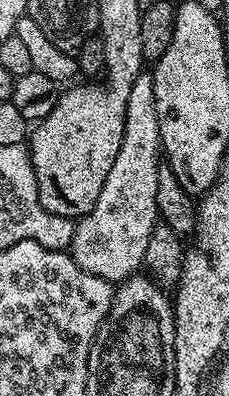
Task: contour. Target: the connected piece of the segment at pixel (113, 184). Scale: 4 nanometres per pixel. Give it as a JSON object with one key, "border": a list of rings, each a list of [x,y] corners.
{"border":[[[143,73],[132,81],[132,93],[128,93],[124,113],[124,141],[120,141],[120,153],[116,153],[116,161],[112,161],[104,189],[100,189],[96,205],[74,225],[68,254],[80,269],[117,285],[145,264],[148,237],[152,237],[154,224],[160,219],[156,205],[156,173],[162,154],[154,77]]]}

